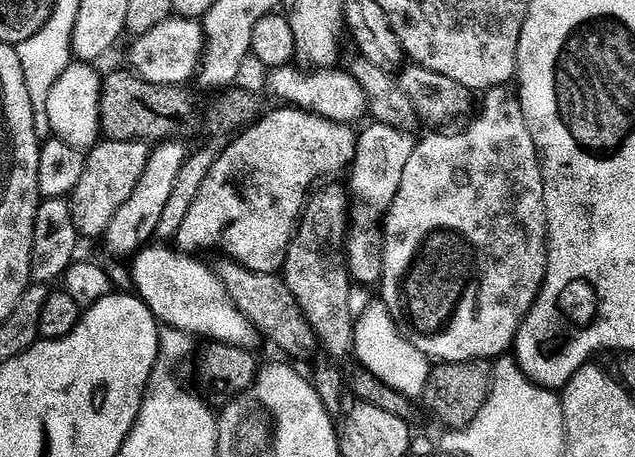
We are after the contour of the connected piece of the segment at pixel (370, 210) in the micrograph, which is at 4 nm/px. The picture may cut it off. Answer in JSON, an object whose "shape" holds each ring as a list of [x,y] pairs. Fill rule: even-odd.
{"shape":[[[377,121],[371,122],[371,124],[371,127],[368,128],[366,132],[363,130],[358,136],[358,152],[354,155],[354,162],[352,164],[352,172],[354,171],[354,176],[350,179],[351,185],[354,186],[355,197],[366,206],[362,211],[362,216],[360,216],[355,223],[353,220],[353,234],[351,234],[348,239],[348,266],[350,274],[355,280],[362,279],[365,275],[370,279],[375,278],[377,280],[379,278],[379,268],[377,266],[370,267],[370,262],[372,262],[373,259],[375,262],[376,259],[376,239],[374,243],[373,237],[370,236],[374,231],[374,215],[379,214],[378,216],[381,216],[383,213],[387,212],[392,205],[392,201],[400,189],[400,181],[404,181],[404,168],[408,166],[408,157],[412,157],[414,144],[416,142],[415,136],[412,137],[408,132],[401,131],[403,129],[401,126],[391,122],[380,123]]]}

